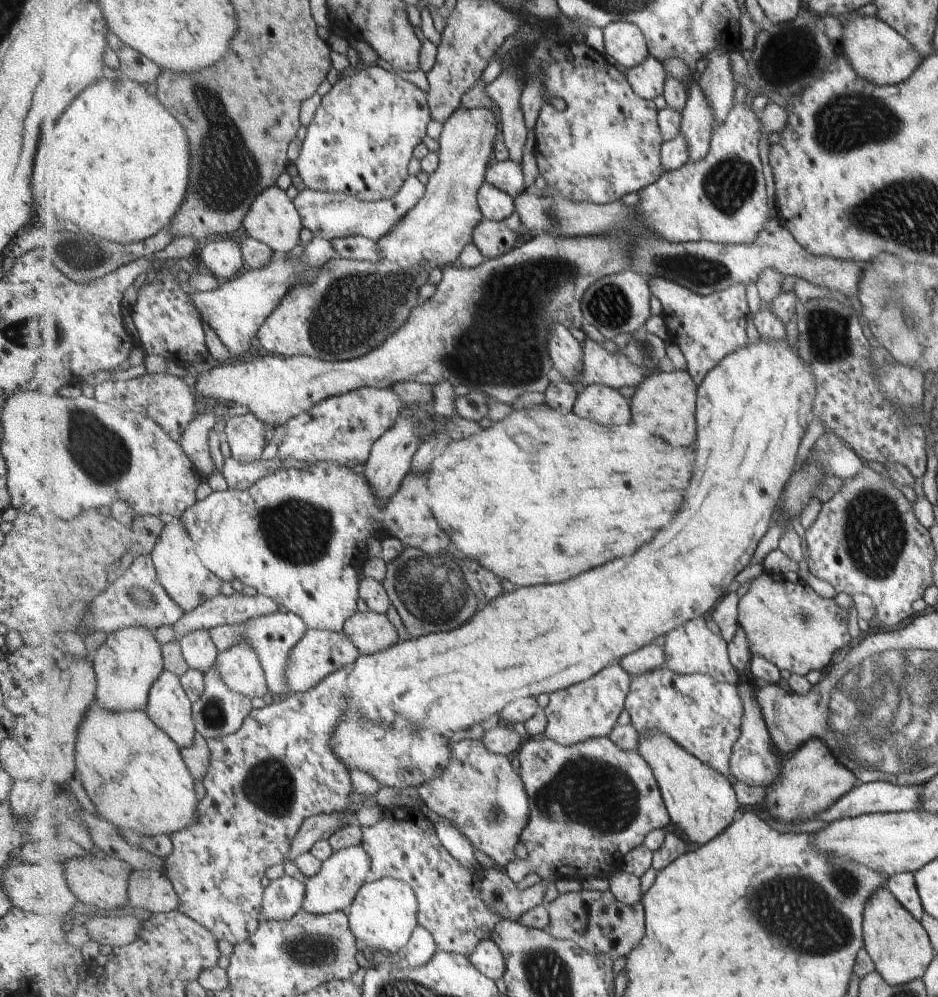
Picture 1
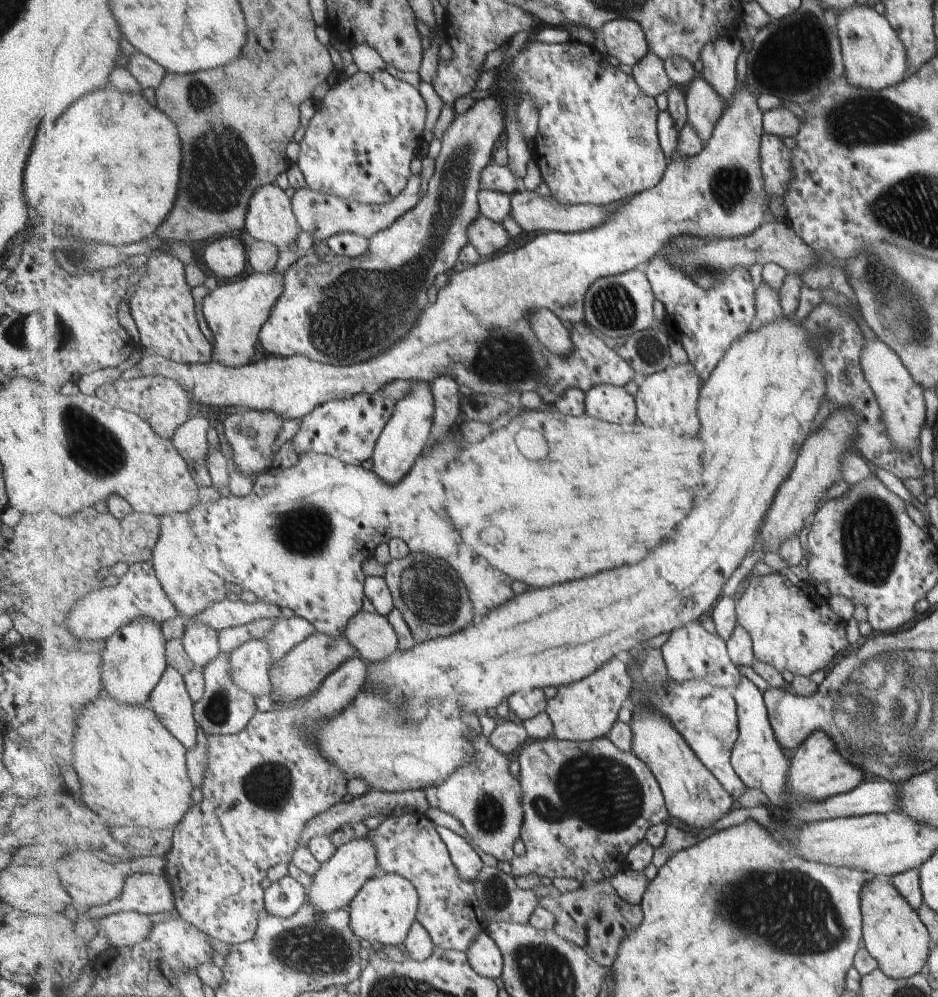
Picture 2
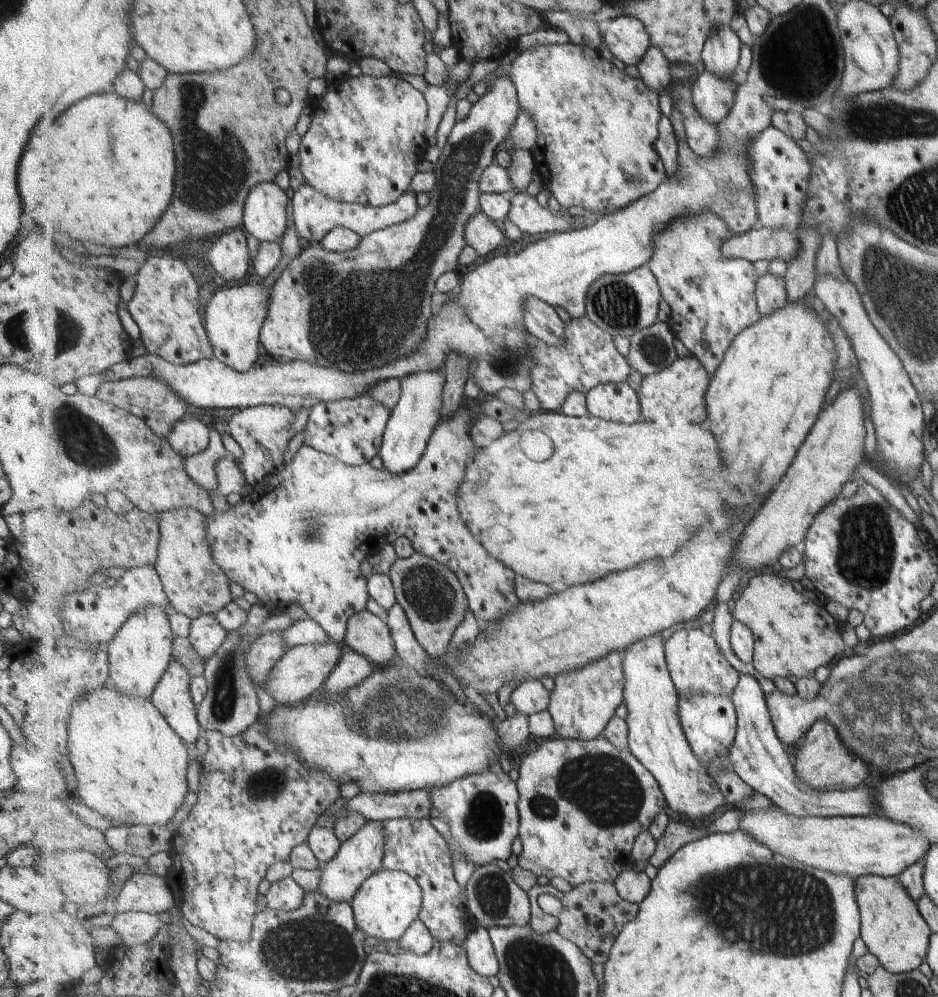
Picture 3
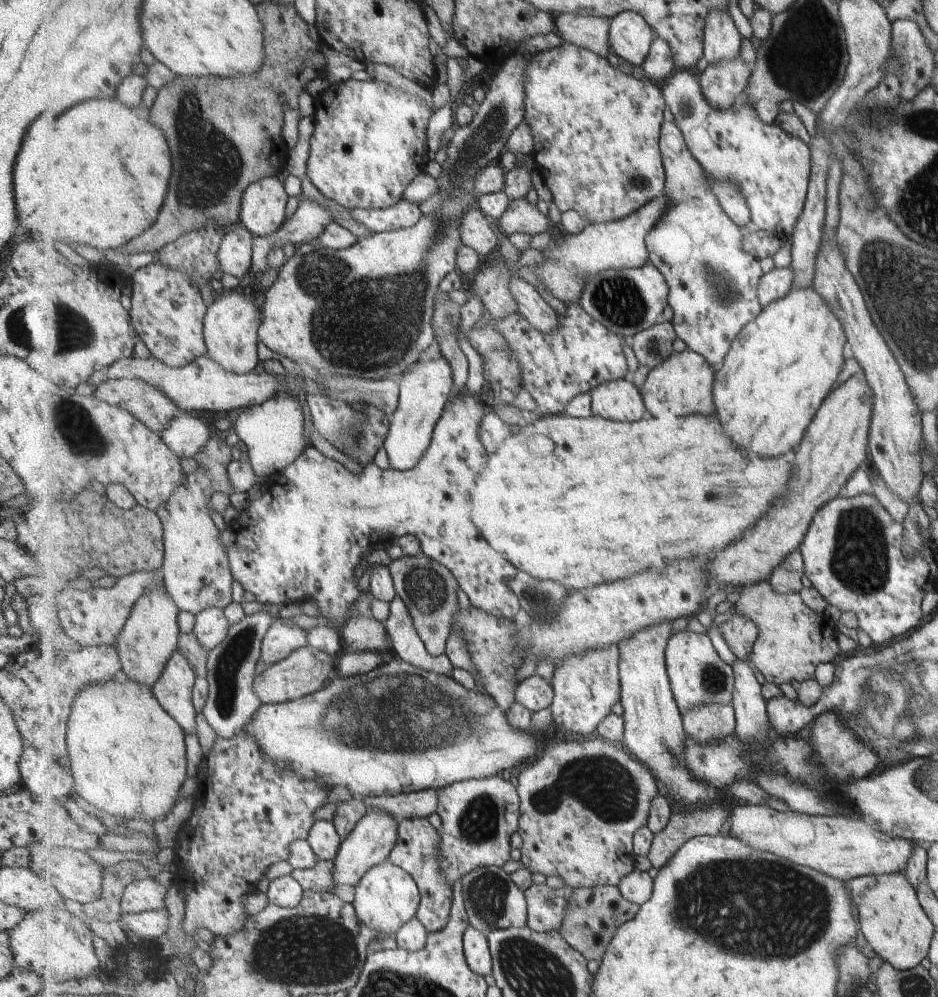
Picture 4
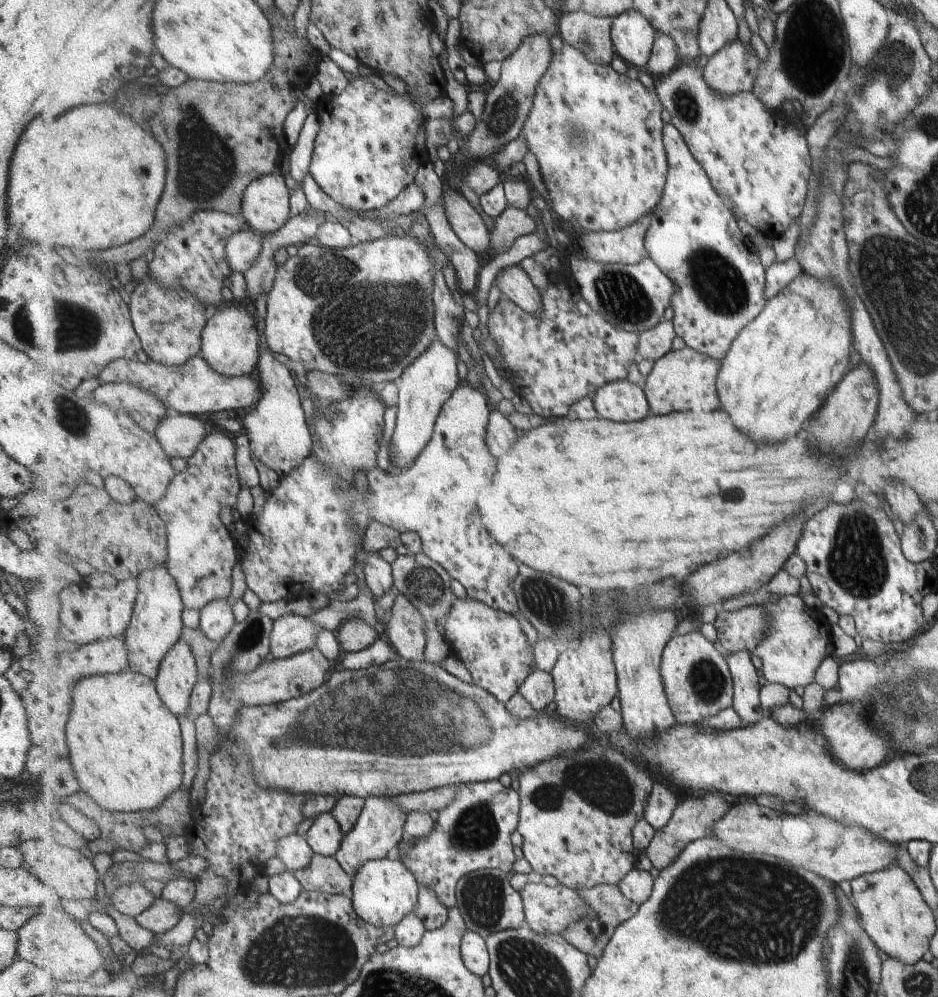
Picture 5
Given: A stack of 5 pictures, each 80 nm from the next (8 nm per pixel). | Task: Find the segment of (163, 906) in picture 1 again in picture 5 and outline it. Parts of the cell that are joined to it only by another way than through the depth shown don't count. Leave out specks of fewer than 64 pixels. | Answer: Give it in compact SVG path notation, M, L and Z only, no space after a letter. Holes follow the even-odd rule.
M141 882L123 884L111 896L115 910L137 918L143 914L156 900L153 894Z

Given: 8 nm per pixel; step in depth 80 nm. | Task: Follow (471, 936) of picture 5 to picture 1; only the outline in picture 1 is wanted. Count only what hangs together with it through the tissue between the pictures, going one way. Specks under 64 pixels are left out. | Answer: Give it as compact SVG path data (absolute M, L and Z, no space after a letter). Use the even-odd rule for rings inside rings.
M491 939L482 940L470 956L471 962L480 973L491 980L503 978L506 971L506 958L499 945Z

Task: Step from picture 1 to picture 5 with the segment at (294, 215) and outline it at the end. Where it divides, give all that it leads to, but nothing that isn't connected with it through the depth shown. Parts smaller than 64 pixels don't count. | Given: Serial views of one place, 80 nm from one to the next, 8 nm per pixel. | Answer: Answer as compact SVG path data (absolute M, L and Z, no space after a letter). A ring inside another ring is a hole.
M279 171L254 180L246 188L241 213L250 222L251 229L263 233L265 236L283 228L292 218L291 204L289 204L289 186L287 186L283 174Z

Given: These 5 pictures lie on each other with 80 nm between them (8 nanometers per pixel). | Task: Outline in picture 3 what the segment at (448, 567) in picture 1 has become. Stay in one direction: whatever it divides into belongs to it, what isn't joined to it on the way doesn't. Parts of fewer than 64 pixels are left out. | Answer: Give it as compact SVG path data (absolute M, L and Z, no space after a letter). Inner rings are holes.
M415 551L411 556L397 558L389 576L394 582L398 603L405 609L419 642L432 657L445 655L453 632L463 622L463 602L468 602L457 575L438 560Z

